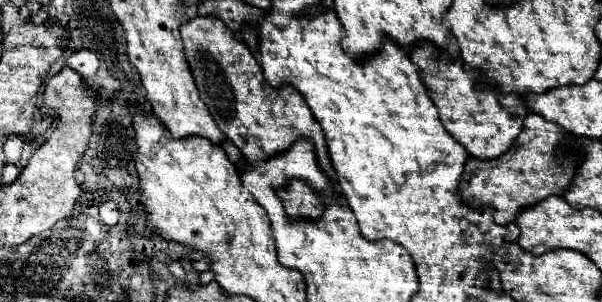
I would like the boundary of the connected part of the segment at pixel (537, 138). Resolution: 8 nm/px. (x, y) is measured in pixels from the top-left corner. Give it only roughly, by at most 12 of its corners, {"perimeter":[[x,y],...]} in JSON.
{"perimeter":[[535,113],[514,145],[468,157],[458,197],[512,223],[568,187],[578,163],[554,155],[566,135]]}

